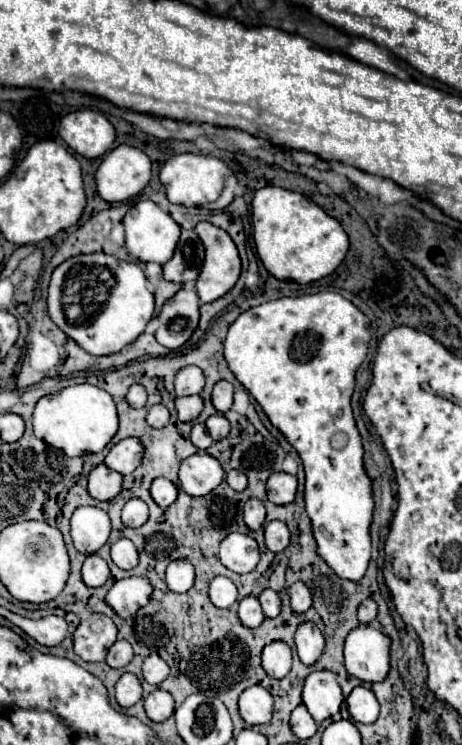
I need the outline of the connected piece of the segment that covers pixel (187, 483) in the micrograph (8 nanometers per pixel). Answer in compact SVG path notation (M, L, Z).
M209 453L187 457L179 469L179 481L185 493L197 497L211 493L225 477L221 463Z

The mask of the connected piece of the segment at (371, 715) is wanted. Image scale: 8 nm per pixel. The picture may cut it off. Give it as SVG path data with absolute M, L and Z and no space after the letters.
M363 685L351 691L351 695L347 697L347 705L349 705L349 713L359 723L373 723L379 715L379 703L375 693L371 693L371 689Z

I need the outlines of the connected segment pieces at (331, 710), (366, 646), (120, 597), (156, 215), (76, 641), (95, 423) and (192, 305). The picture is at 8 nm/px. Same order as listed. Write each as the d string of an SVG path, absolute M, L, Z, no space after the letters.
M329 669L309 673L303 685L303 703L317 723L339 713L343 693L337 683L337 675Z
M359 625L345 637L345 667L367 683L385 681L389 673L391 639L375 625Z
M129 577L115 581L105 601L113 607L113 611L119 617L127 619L149 603L151 593L153 593L153 585L151 581L147 581L147 577Z
M145 199L145 201L139 201L137 205L133 205L125 219L123 219L123 225L125 225L125 247L129 251L129 255L137 261L155 261L155 263L167 263L171 257L173 257L173 251L175 251L175 245L179 241L179 231L181 227L173 221L173 217L169 213L165 213L163 209L159 209L153 201Z
M91 613L87 619L81 619L73 633L73 651L83 661L105 661L105 655L115 641L115 623L103 613Z
M81 383L65 387L59 393L39 399L33 411L35 435L45 443L61 449L69 457L99 453L117 433L117 409L111 395L95 385Z
M179 289L159 313L159 329L155 333L155 339L167 349L177 349L187 339L191 339L197 323L199 295L195 289Z

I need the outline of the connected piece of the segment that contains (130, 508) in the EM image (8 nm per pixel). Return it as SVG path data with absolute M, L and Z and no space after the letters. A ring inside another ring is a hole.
M131 499L123 507L123 523L125 527L141 527L149 517L147 503L143 499Z

